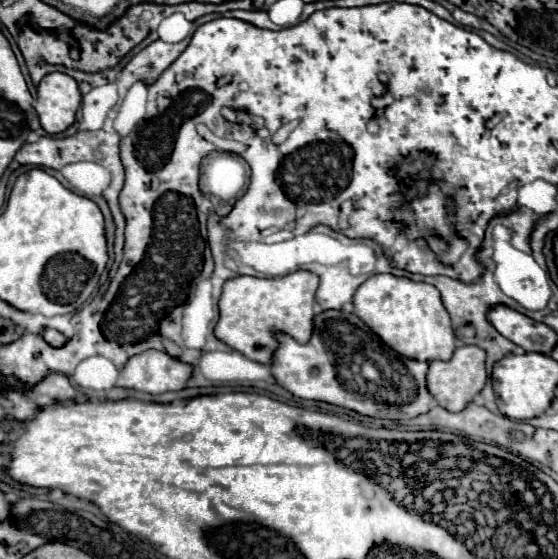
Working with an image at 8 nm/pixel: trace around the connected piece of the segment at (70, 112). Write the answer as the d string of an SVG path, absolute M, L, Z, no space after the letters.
M54 71L40 81L34 109L42 129L50 135L56 135L74 123L80 103L82 93L76 87L76 81L66 73Z

